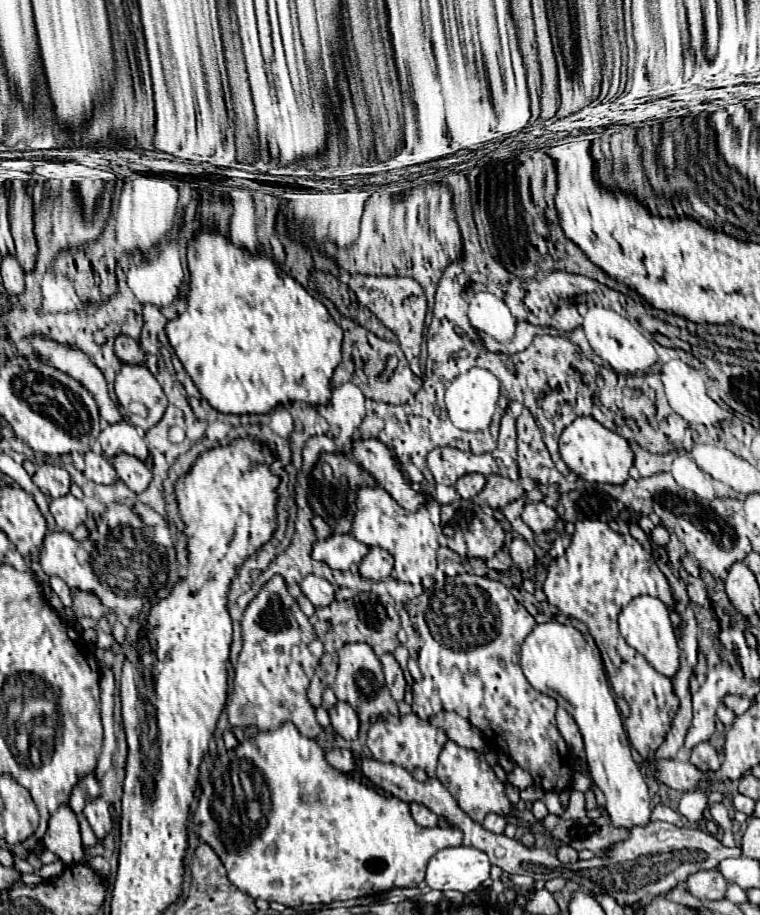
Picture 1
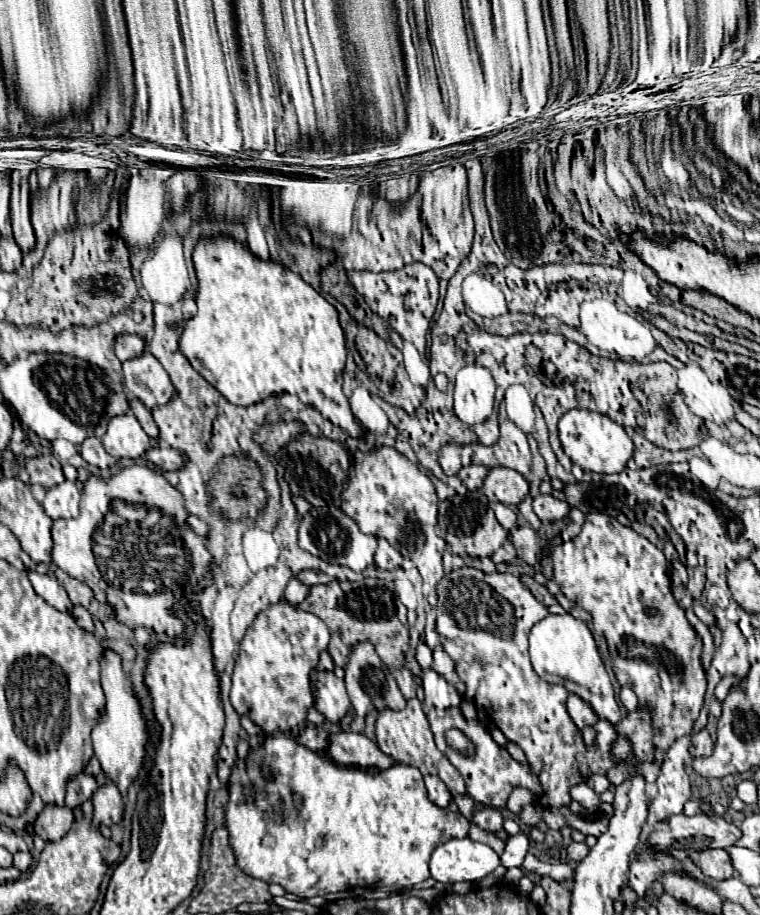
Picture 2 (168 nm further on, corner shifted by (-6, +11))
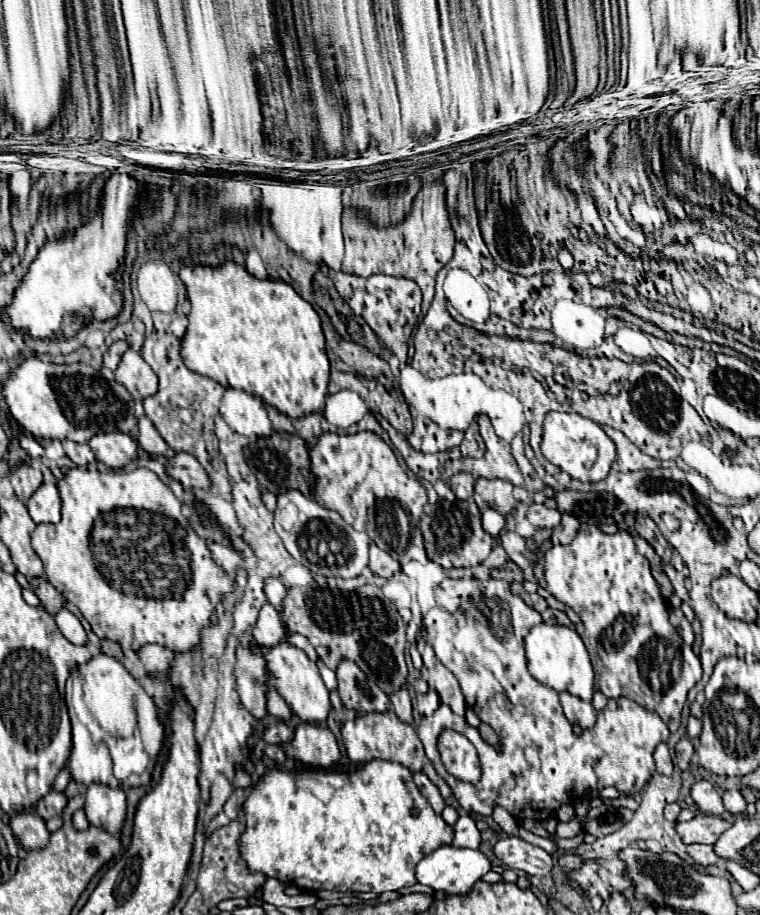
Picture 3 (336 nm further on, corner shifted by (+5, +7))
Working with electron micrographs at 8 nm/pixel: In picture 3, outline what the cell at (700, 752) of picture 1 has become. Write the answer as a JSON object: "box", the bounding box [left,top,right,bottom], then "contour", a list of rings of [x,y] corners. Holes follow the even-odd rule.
{"box":[675,737,693,769],"contour":[[[681,737],[681,741],[675,747],[675,755],[677,755],[679,769],[687,769],[693,757],[693,743],[689,741],[689,737]]]}

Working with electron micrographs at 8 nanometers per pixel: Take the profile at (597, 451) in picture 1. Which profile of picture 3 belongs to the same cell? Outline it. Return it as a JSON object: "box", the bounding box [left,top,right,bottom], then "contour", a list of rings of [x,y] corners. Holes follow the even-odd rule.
{"box":[541,413,617,483],"contour":[[[549,413],[543,423],[541,451],[547,461],[583,483],[605,479],[617,455],[615,443],[605,435],[605,431],[595,421],[581,417],[579,413]]]}

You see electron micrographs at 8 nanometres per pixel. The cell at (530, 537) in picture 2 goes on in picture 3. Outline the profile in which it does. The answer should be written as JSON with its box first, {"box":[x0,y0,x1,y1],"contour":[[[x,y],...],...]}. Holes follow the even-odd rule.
{"box":[499,529,529,569],"contour":[[[503,529],[499,537],[501,537],[501,545],[507,551],[509,559],[515,561],[521,569],[525,569],[529,565],[529,559],[525,557],[525,551],[527,551],[525,539],[521,535],[517,535],[515,531],[507,531],[507,529]]]}

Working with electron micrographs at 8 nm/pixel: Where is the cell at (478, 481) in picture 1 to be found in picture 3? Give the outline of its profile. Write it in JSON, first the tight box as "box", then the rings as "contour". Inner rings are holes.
{"box":[449,473,475,499],"contour":[[[457,473],[451,477],[449,481],[453,493],[457,495],[457,499],[467,499],[469,495],[473,495],[473,485],[475,485],[475,479],[471,473]]]}

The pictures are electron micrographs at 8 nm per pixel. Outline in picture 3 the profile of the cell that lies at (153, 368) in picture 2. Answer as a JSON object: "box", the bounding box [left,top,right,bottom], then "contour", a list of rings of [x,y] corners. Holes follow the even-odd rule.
{"box":[115,351,157,399],"contour":[[[127,351],[115,371],[117,383],[121,383],[135,399],[145,399],[157,393],[157,375],[135,351]]]}

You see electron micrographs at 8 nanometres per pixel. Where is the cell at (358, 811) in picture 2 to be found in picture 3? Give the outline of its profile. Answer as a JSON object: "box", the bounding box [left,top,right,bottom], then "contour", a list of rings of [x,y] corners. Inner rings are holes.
{"box":[239,759,453,893],"contour":[[[373,759],[369,763],[365,763],[361,769],[351,771],[351,775],[347,773],[339,773],[339,771],[289,771],[289,769],[281,769],[281,767],[273,767],[269,771],[265,771],[265,775],[259,779],[259,783],[253,787],[253,791],[249,793],[245,805],[243,805],[243,813],[245,813],[245,831],[241,835],[239,841],[239,851],[241,857],[245,859],[249,871],[253,873],[263,873],[267,877],[275,877],[285,885],[295,885],[303,891],[323,891],[323,889],[335,889],[335,891],[373,891],[373,893],[383,893],[383,891],[397,891],[403,887],[409,887],[413,883],[417,883],[415,879],[415,865],[429,855],[433,849],[441,847],[441,845],[449,845],[453,841],[453,827],[447,825],[443,821],[441,815],[433,813],[431,805],[425,801],[425,797],[419,793],[417,785],[413,783],[413,775],[407,767],[403,767],[401,763],[393,763],[393,761],[385,761],[385,759]]]}

